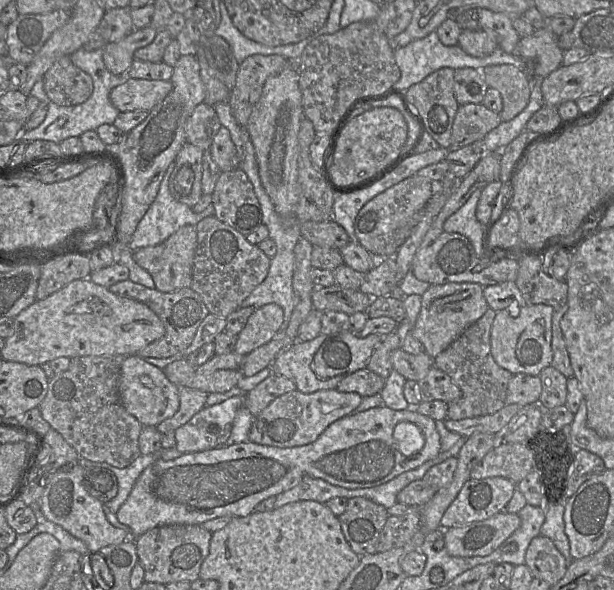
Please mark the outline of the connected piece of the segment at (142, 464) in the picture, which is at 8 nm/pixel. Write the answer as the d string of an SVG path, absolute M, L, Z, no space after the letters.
M162 451L158 454L140 455L133 463L128 467L119 469L111 466L108 463L100 462L101 467L110 470L117 478L118 481L118 493L108 503L103 503L114 514L118 512L122 504L128 498L133 486L141 473L151 464L161 458Z

